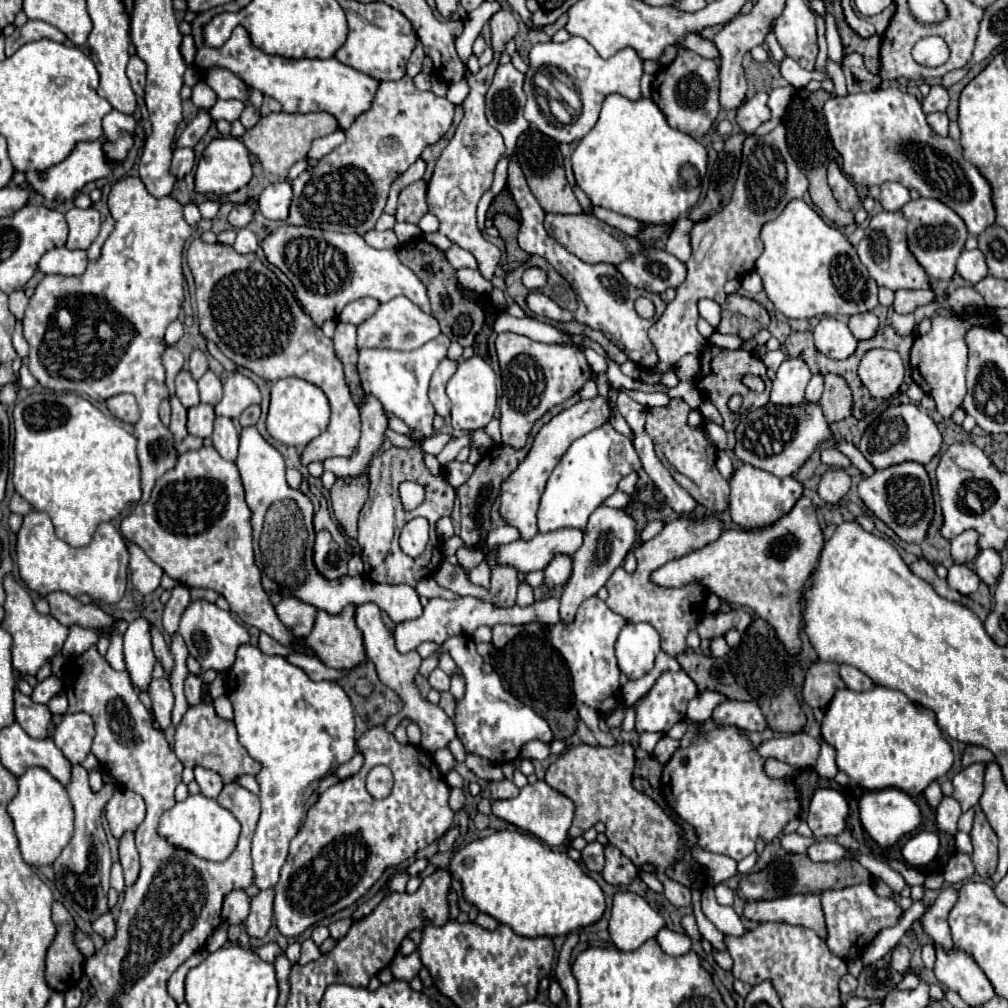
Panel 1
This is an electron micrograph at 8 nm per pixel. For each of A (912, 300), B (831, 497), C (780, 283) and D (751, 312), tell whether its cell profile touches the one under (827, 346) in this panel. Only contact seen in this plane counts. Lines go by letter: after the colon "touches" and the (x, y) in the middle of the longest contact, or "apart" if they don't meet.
A: apart
B: apart
C: touches (828, 316)
D: apart

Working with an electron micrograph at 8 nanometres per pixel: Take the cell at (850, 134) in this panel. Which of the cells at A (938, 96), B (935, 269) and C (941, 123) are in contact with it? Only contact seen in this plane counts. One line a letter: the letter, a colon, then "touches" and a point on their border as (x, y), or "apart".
A: touches (921, 107)
B: touches (950, 209)
C: touches (933, 129)

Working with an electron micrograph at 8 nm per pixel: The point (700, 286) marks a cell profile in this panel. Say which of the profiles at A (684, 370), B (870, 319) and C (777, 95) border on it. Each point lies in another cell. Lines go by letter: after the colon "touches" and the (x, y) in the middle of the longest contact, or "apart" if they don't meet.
A: touches (684, 355)
B: apart
C: touches (769, 131)

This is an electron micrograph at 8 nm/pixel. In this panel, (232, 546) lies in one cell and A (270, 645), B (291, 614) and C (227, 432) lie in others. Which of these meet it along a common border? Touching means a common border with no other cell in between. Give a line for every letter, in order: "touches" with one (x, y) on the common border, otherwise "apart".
A: touches (277, 641)
B: touches (284, 623)
C: touches (221, 455)

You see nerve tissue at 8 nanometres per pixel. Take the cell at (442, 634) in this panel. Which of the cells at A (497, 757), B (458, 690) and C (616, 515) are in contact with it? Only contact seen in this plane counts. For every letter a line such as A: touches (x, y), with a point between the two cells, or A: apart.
A: touches (456, 636)
B: apart
C: touches (558, 610)

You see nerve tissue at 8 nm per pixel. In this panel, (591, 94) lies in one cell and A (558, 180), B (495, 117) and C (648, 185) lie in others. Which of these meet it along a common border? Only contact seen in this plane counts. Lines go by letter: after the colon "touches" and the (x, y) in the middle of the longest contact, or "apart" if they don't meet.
A: touches (545, 135)
B: touches (525, 103)
C: touches (601, 107)

